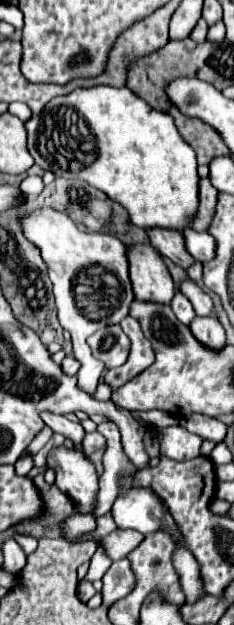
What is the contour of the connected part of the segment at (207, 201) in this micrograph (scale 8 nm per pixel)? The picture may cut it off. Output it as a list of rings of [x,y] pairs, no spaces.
[[[200,179],[200,211],[194,221],[194,231],[208,231],[218,203],[218,191],[208,179]]]

